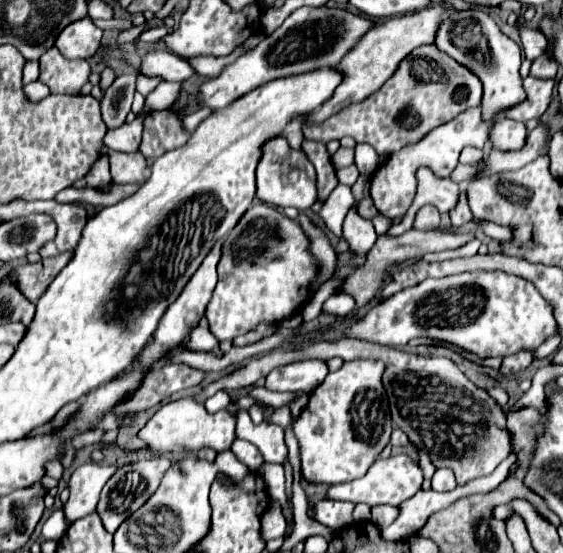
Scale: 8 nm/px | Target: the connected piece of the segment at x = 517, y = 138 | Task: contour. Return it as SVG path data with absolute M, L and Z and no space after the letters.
M501 119L493 123L493 127L489 129L489 143L493 145L493 149L501 151L513 151L523 147L525 137L527 137L525 125L513 119Z

